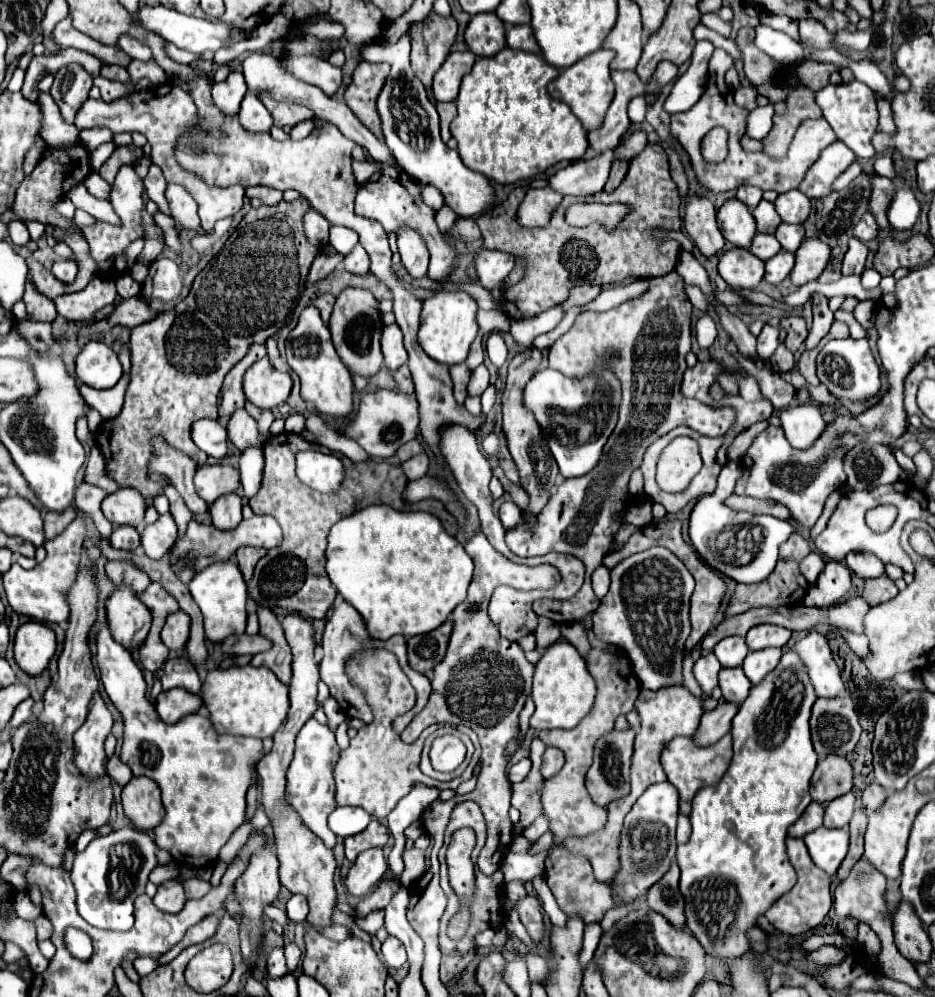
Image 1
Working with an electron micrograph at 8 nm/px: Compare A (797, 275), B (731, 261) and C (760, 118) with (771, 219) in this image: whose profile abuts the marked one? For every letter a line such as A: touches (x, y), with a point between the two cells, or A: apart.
A: apart
B: apart
C: apart

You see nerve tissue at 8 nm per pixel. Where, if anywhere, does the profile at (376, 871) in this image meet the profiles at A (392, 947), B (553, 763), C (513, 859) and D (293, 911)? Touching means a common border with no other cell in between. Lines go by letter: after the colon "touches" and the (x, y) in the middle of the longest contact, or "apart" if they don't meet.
A: apart
B: apart
C: apart
D: apart

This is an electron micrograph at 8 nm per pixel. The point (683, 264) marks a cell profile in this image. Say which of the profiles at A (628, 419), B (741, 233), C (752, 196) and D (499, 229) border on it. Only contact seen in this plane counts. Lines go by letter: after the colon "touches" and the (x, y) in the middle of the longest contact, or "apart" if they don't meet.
A: touches (680, 276)
B: apart
C: apart
D: touches (677, 260)

